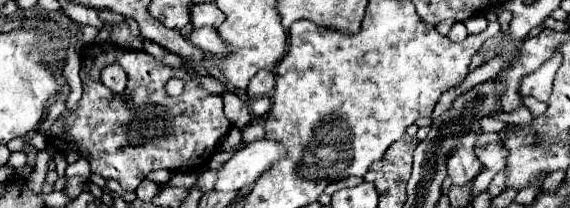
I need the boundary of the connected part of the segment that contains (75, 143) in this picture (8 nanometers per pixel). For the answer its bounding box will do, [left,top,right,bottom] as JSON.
[48,42,230,192]

